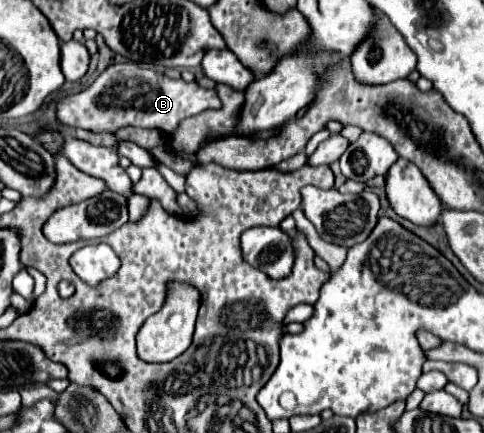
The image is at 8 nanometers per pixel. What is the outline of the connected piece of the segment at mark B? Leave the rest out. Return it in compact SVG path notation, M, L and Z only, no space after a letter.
M116 63L100 73L88 89L62 97L56 105L56 117L66 127L92 133L116 133L122 127L144 127L172 135L182 119L220 107L222 103L216 89L204 89L196 81L186 83L182 79L168 79L158 71L142 69L136 63Z

